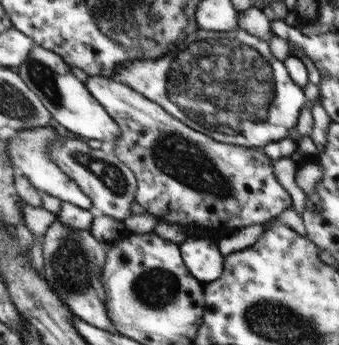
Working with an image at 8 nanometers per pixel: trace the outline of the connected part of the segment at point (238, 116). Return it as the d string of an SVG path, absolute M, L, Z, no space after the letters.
M240 27L228 31L199 29L191 34L191 40L193 42L185 42L181 50L177 50L171 64L169 54L155 60L129 58L117 66L111 78L156 102L183 125L217 142L261 148L267 143L288 137L296 129L301 109L307 101L303 87L293 82L284 62L273 56L266 40Z

